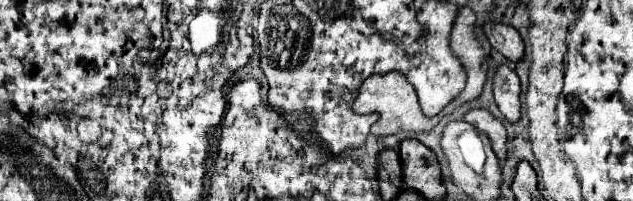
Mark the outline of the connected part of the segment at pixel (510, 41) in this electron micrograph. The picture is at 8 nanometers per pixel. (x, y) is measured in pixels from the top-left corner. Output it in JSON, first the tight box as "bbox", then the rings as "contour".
{"bbox":[484,23,524,61],"contour":[[[486,23],[484,25],[484,33],[490,41],[490,45],[500,51],[506,59],[510,61],[520,61],[524,57],[524,41],[520,37],[520,33],[510,27],[510,25],[504,25],[504,23]]]}

